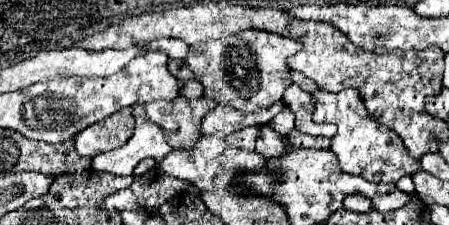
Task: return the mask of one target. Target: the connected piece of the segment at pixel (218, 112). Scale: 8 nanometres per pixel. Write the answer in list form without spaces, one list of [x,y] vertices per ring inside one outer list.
[[[277,102],[269,106],[267,110],[259,110],[253,114],[243,114],[239,110],[233,110],[229,106],[217,106],[209,110],[201,122],[201,134],[217,134],[217,136],[229,136],[245,126],[263,126],[269,124],[271,118],[275,118],[283,110],[283,102]]]

